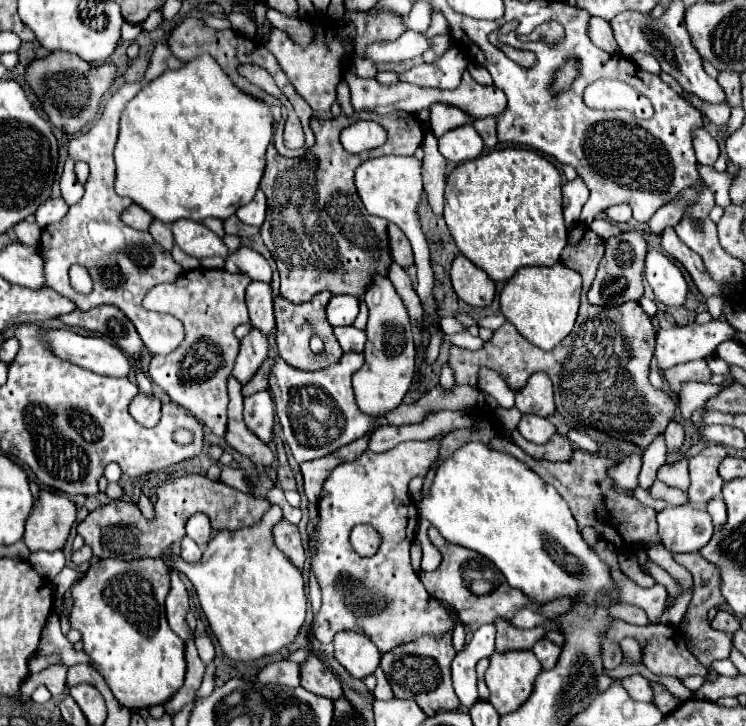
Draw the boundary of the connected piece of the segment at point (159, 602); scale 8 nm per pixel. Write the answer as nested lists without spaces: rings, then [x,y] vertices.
[[[104,558],[104,560],[98,560],[96,564],[92,564],[88,568],[88,572],[78,580],[76,586],[70,588],[70,594],[72,594],[72,608],[70,608],[70,614],[68,614],[68,622],[72,628],[76,628],[80,634],[82,634],[82,642],[84,642],[84,652],[92,658],[92,666],[94,670],[98,670],[102,674],[102,678],[106,680],[108,688],[112,690],[112,694],[116,696],[116,700],[126,706],[126,708],[132,708],[132,710],[138,710],[138,708],[148,708],[148,706],[156,706],[156,704],[166,704],[182,686],[184,686],[184,674],[186,674],[186,660],[184,660],[184,640],[168,626],[166,622],[166,610],[164,610],[164,600],[170,592],[170,568],[168,564],[162,560],[162,558],[140,558],[140,560],[114,560],[114,558]]]

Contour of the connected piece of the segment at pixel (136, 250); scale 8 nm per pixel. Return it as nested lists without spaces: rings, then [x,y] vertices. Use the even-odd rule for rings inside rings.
[[[124,84],[108,102],[104,108],[102,118],[84,134],[78,138],[72,138],[68,144],[68,156],[74,162],[86,162],[90,166],[90,176],[84,186],[84,196],[80,202],[70,206],[68,214],[56,222],[50,224],[50,228],[42,230],[40,240],[40,252],[46,264],[46,280],[48,286],[52,286],[58,294],[74,300],[78,310],[90,310],[94,306],[110,304],[120,308],[136,326],[138,334],[142,336],[146,348],[150,354],[170,354],[184,336],[182,322],[176,320],[170,314],[162,312],[150,312],[142,306],[142,298],[148,294],[150,288],[162,284],[162,282],[174,282],[184,272],[180,264],[176,264],[164,248],[158,248],[154,244],[154,238],[150,232],[134,230],[120,222],[120,212],[128,208],[132,202],[130,198],[122,198],[114,190],[114,144],[118,138],[118,122],[120,112],[126,108],[126,102],[138,94],[142,84]],[[72,264],[82,264],[90,270],[94,280],[94,290],[90,294],[78,294],[68,284],[68,270]]]

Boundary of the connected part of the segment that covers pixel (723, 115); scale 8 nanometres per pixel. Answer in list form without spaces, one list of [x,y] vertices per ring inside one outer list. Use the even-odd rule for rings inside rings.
[[[686,94],[684,98],[686,98],[686,102],[690,102],[694,108],[698,108],[716,126],[722,126],[722,124],[728,122],[728,116],[730,116],[730,106],[728,104],[710,104],[710,102],[700,100],[696,94]]]

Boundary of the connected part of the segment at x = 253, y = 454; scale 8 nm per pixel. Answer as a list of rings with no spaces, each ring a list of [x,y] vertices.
[[[230,376],[228,394],[230,394],[230,404],[228,404],[228,426],[226,426],[224,442],[236,452],[248,456],[254,464],[270,466],[274,462],[272,450],[258,436],[254,436],[254,432],[250,432],[244,424],[242,386],[238,384],[238,380],[234,380],[234,376]]]

